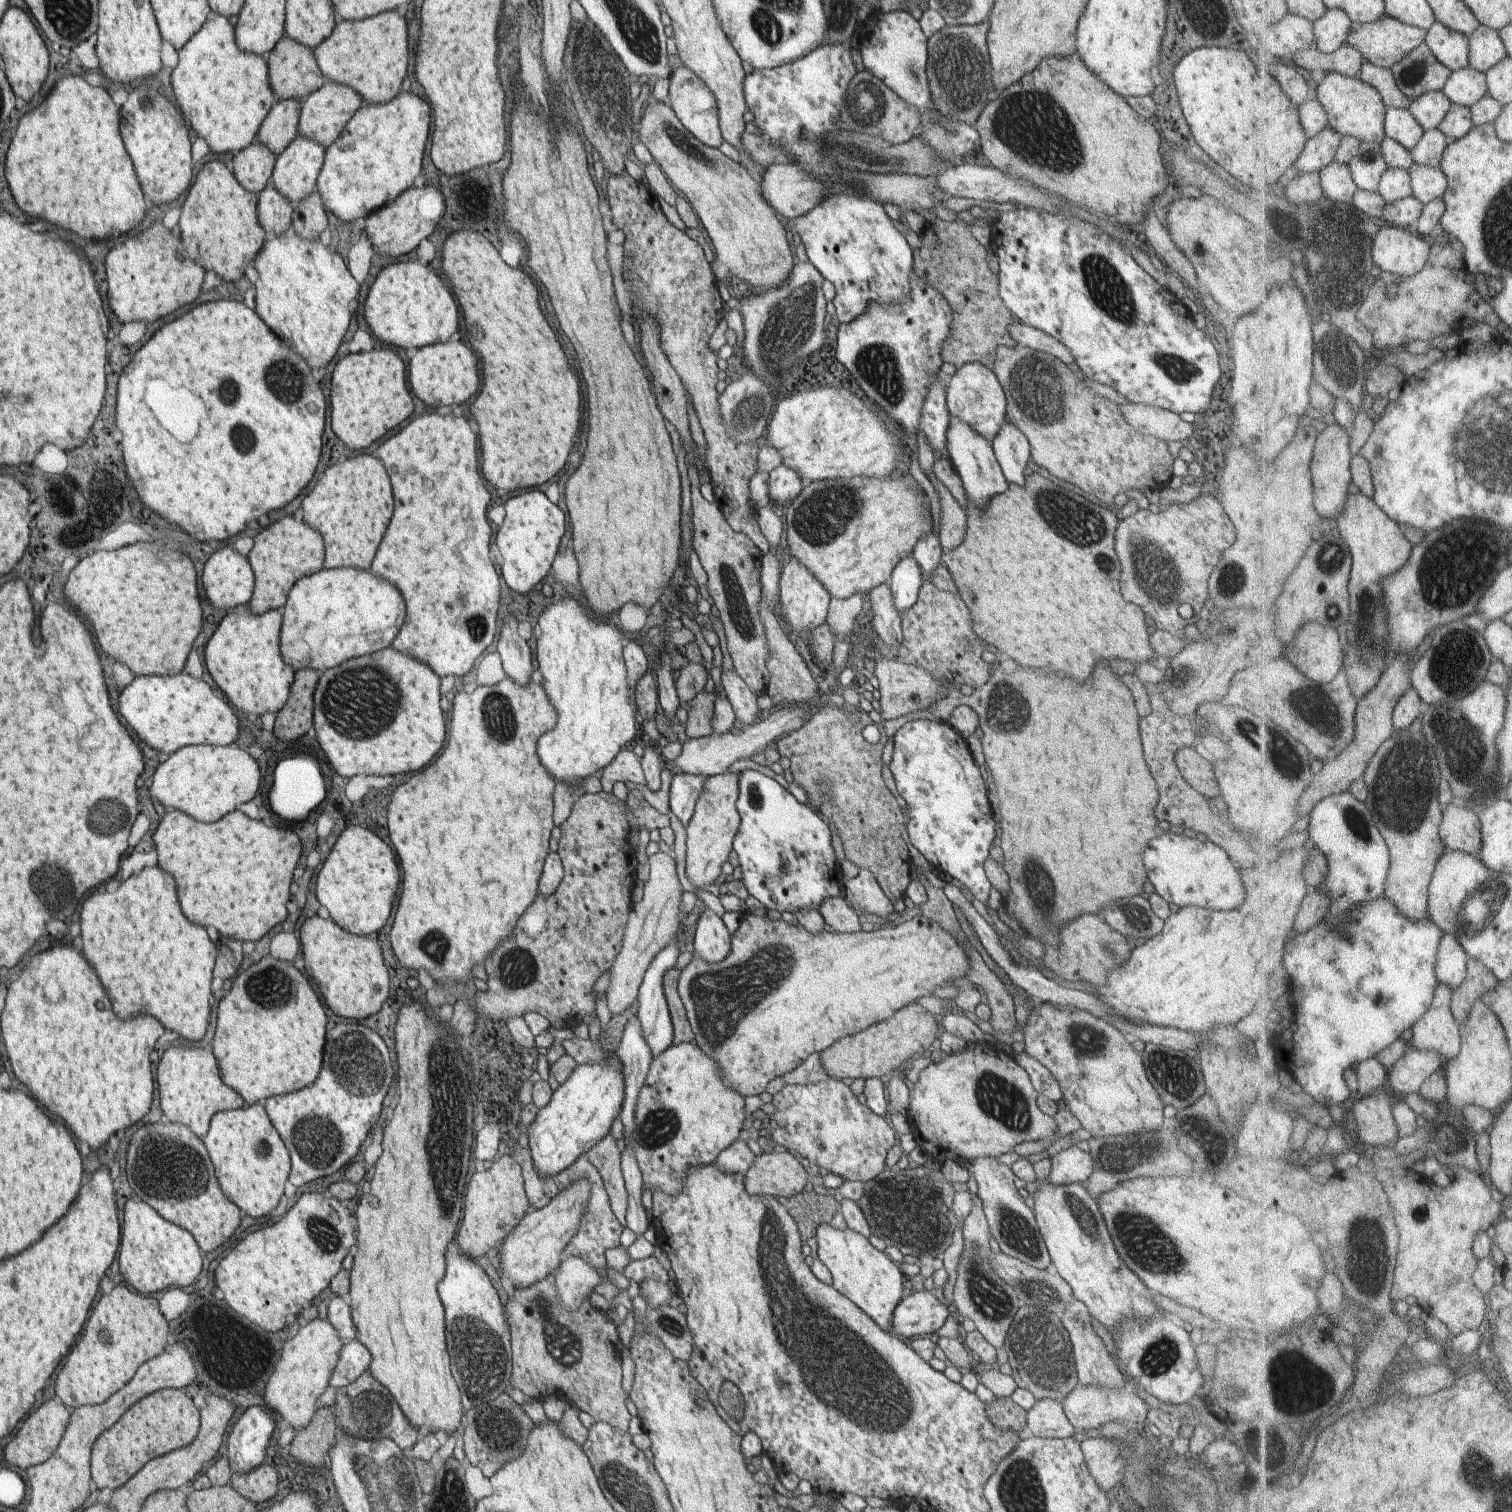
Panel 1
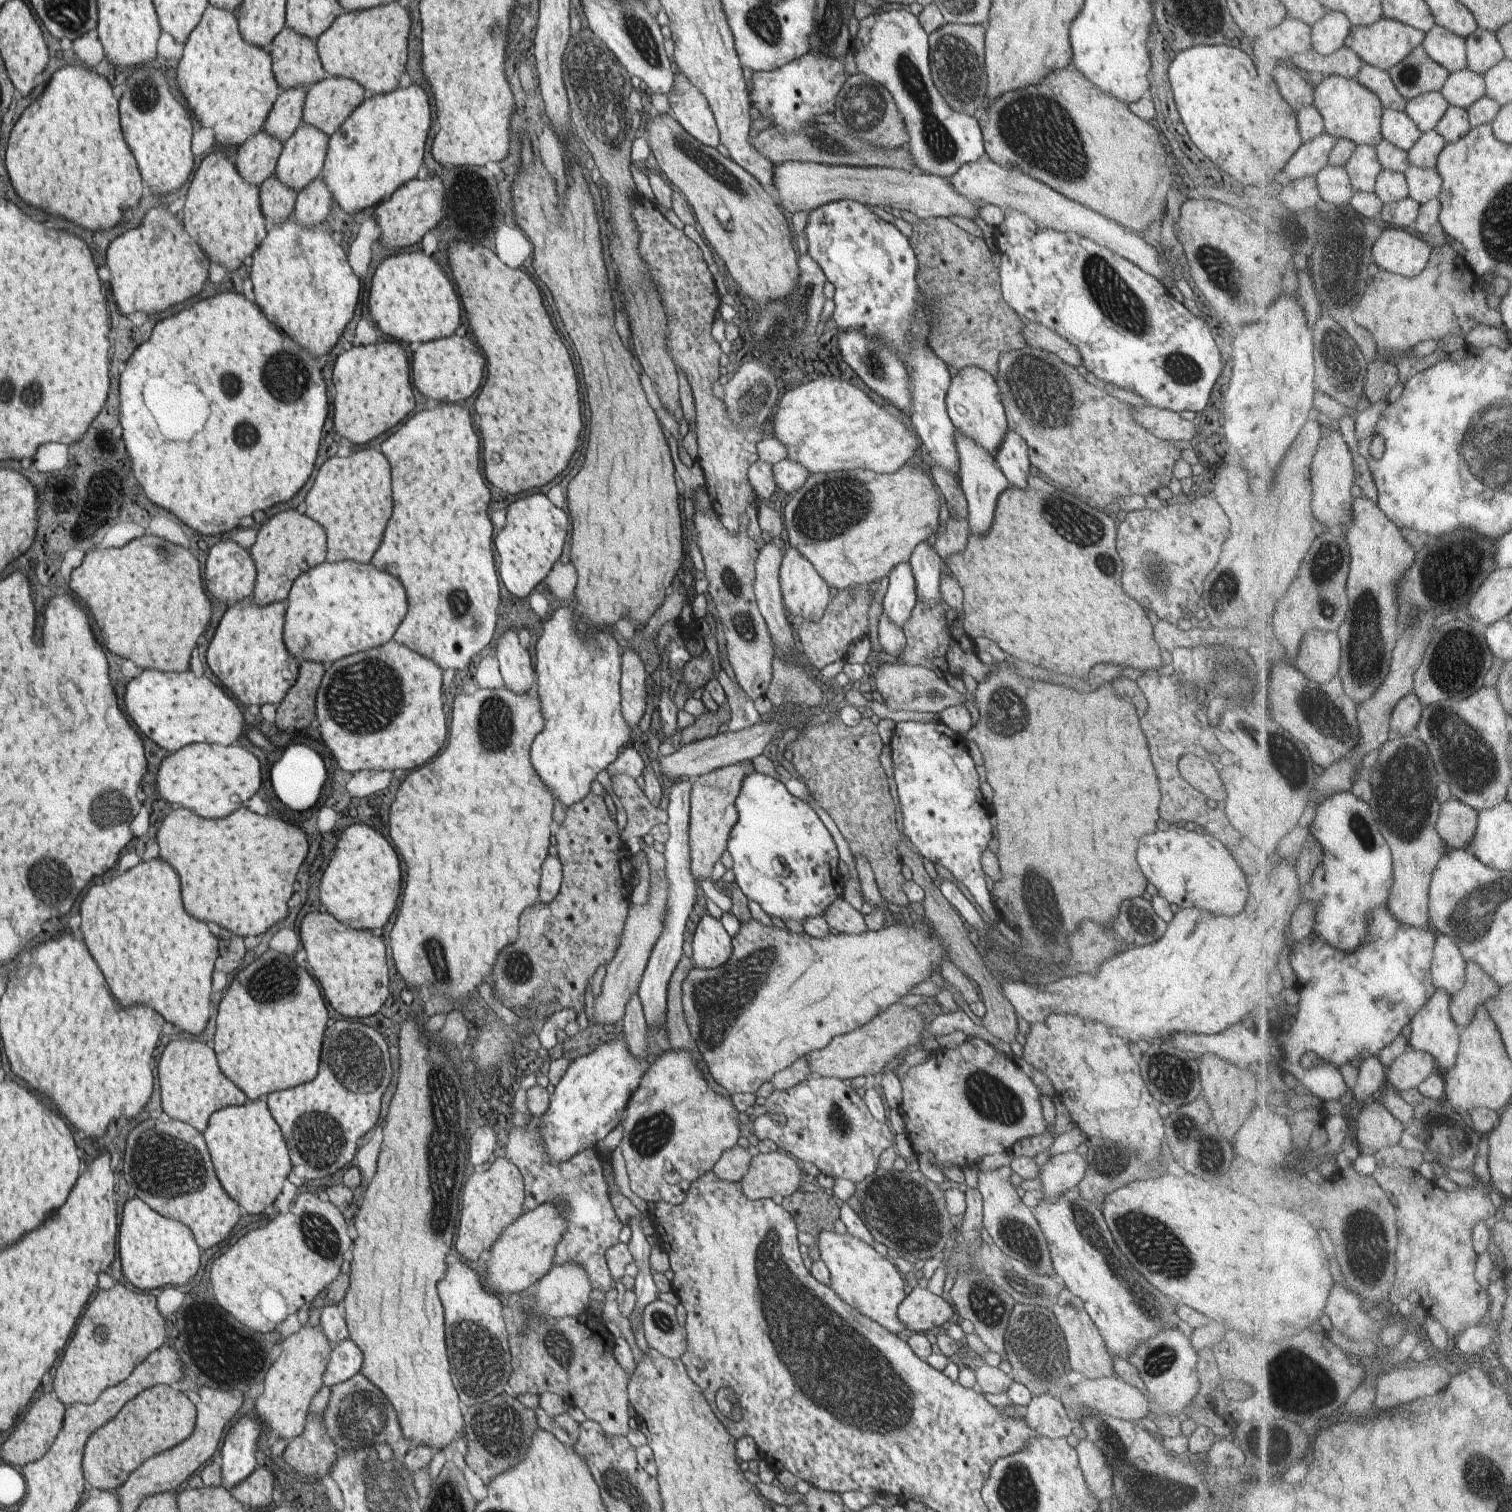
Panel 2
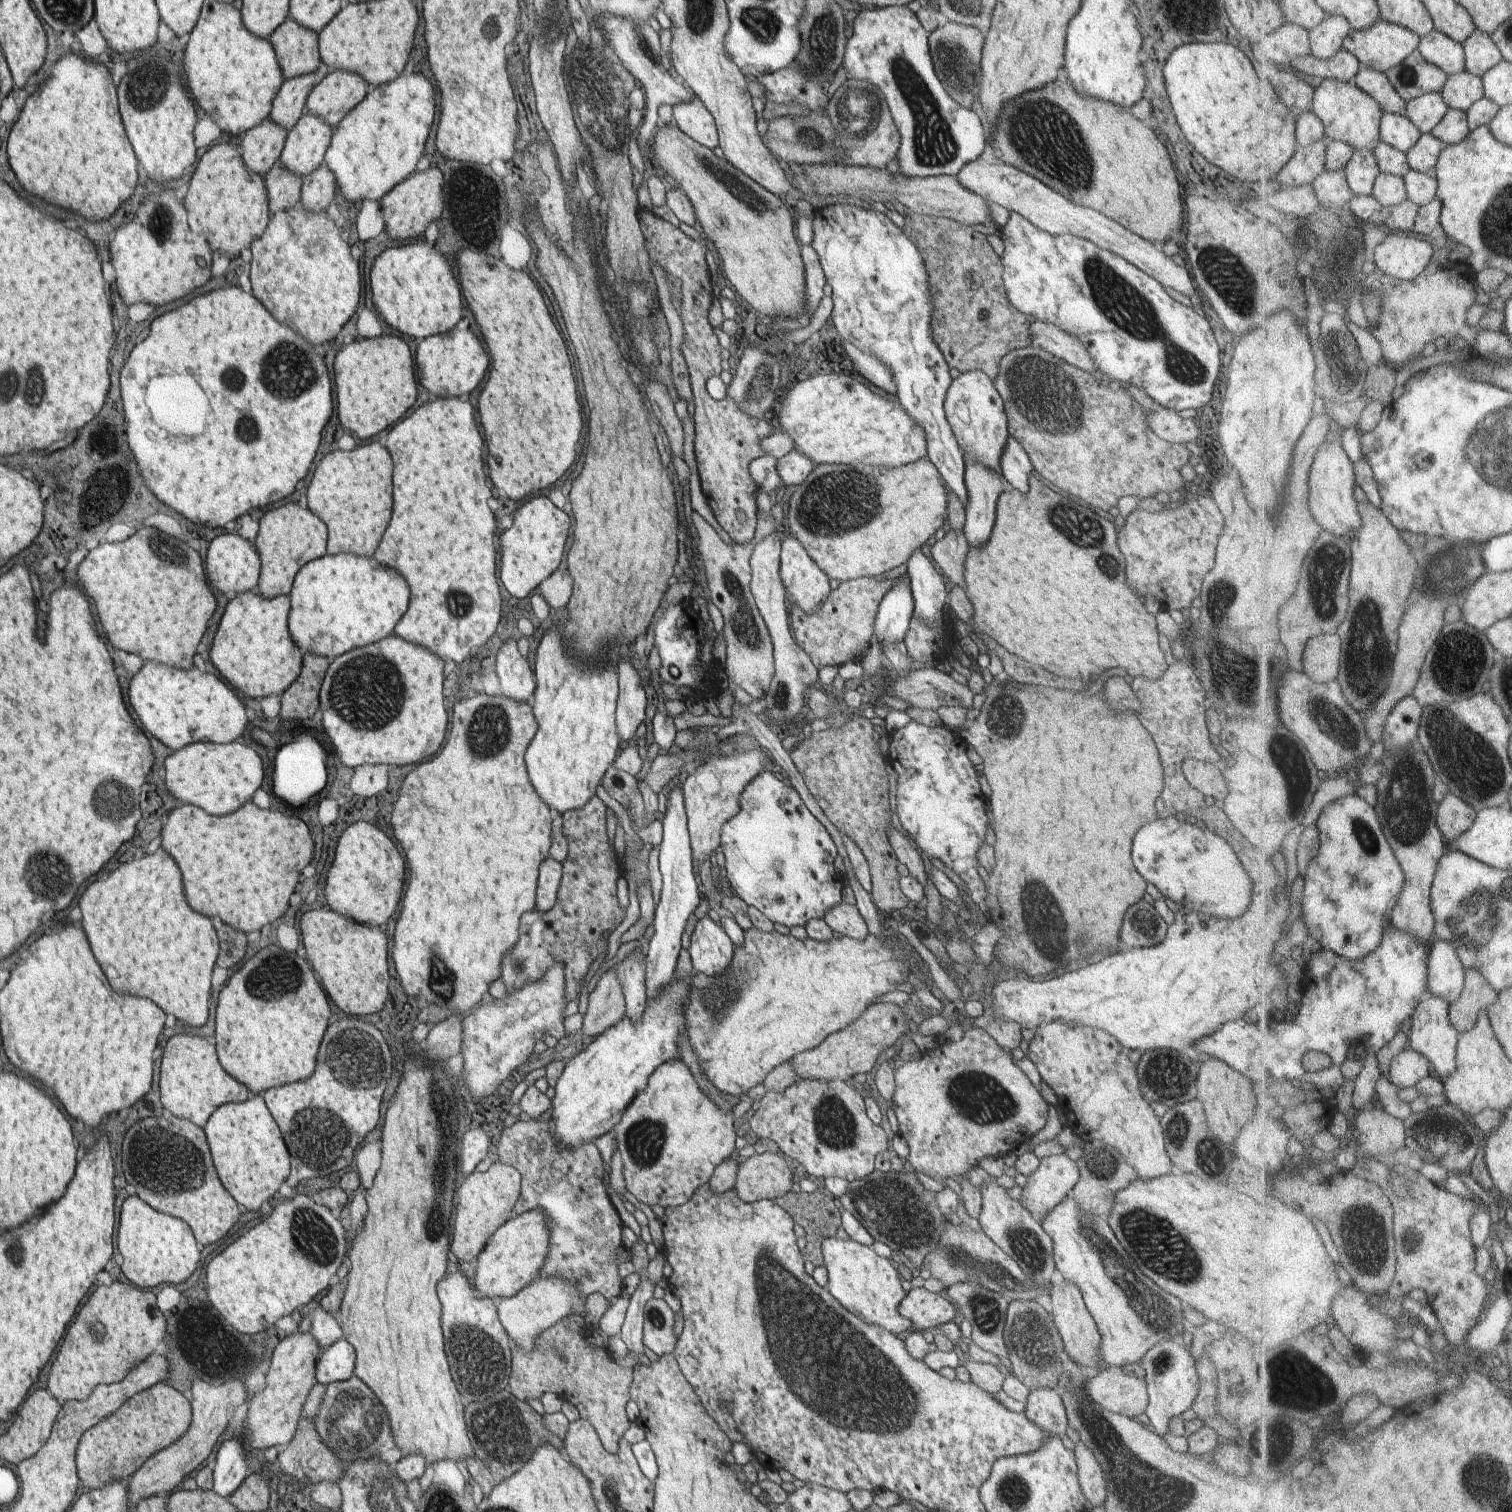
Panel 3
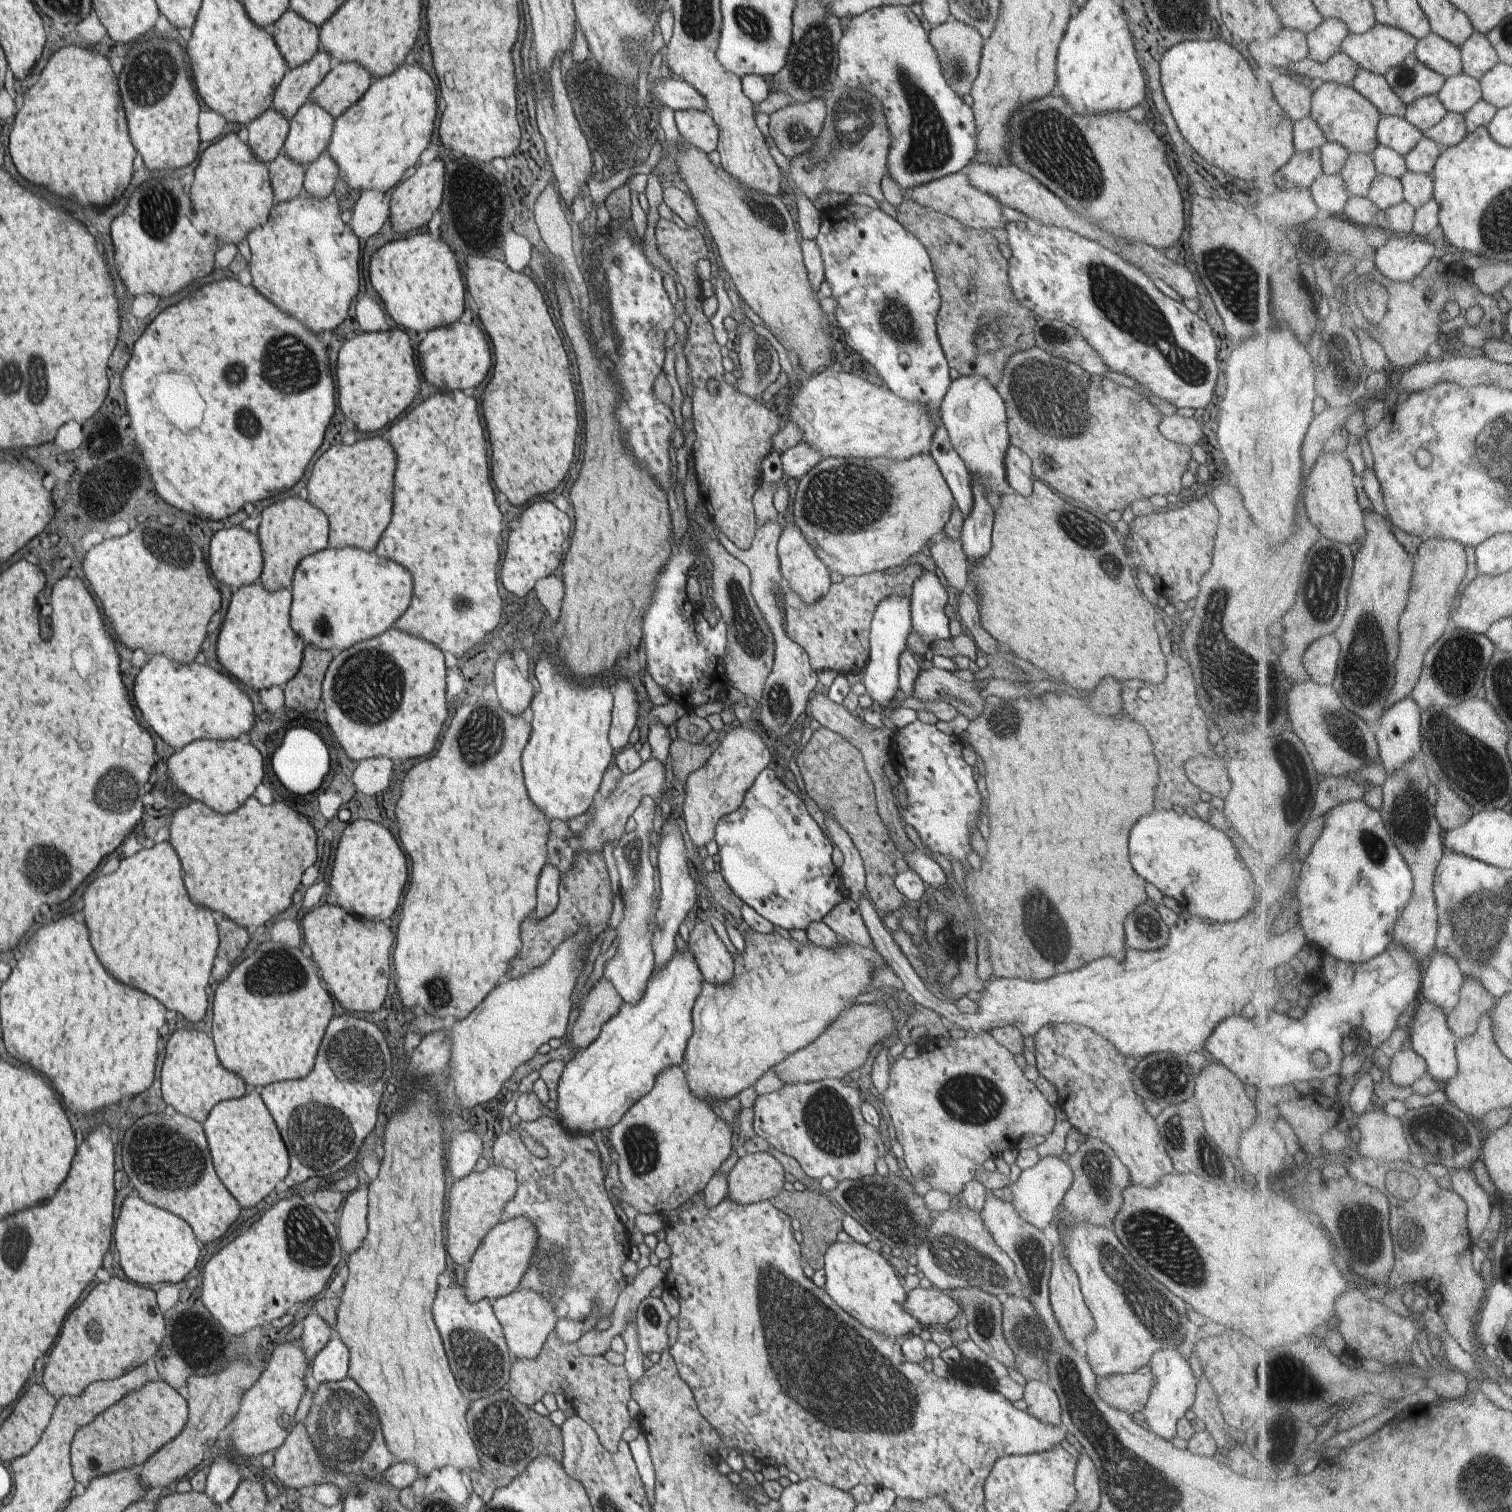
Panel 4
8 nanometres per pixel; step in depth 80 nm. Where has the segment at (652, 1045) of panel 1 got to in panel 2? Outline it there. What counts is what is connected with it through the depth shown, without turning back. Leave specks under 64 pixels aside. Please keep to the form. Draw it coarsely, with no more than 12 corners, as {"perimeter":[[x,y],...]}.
{"perimeter":[[690,778],[671,786],[663,931],[639,996],[648,1027],[667,1030],[667,986],[696,902],[689,869]]}

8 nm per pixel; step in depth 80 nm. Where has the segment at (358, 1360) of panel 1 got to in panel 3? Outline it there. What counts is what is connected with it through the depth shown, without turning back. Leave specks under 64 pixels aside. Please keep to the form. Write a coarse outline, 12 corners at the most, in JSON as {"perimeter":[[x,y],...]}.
{"perimeter":[[345,1338],[325,1349],[316,1378],[348,1380],[357,1354]]}

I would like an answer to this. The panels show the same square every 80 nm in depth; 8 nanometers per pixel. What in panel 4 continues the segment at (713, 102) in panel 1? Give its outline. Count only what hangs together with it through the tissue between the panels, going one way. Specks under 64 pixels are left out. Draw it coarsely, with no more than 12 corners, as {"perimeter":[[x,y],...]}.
{"perimeter":[[676,110],[682,139],[706,154],[719,131],[709,112]]}

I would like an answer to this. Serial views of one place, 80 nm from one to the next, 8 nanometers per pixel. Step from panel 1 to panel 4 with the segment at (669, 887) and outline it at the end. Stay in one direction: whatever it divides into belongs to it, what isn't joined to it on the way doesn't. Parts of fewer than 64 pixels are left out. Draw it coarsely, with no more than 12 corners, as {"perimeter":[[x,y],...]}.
{"perimeter":[[602,977],[584,1001],[571,1039],[584,1050],[623,998]]}

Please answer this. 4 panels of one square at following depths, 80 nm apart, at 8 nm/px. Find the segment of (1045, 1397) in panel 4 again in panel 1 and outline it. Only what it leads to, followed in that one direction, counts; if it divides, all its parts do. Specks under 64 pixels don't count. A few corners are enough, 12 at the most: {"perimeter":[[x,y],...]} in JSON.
{"perimeter":[[1056,1399],[1036,1400],[1029,1434],[1065,1439],[1076,1431]]}

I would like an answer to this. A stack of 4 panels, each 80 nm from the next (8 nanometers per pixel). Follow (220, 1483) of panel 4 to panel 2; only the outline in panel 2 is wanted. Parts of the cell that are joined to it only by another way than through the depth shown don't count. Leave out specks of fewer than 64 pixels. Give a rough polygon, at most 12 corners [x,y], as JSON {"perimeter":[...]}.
{"perimeter":[[261,1418],[238,1420],[222,1446],[222,1486],[255,1472]]}

